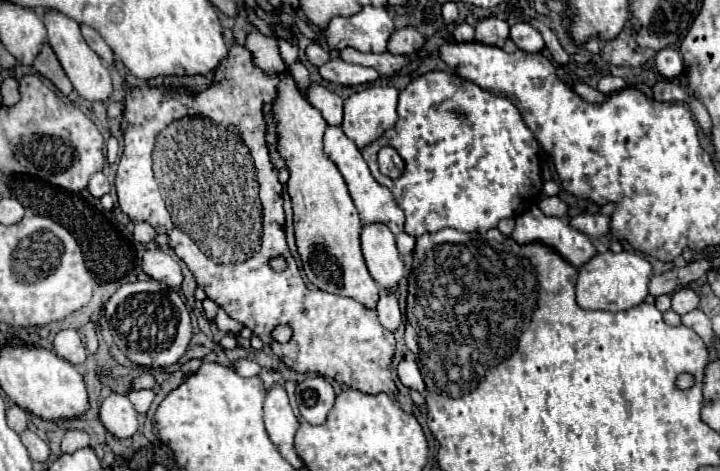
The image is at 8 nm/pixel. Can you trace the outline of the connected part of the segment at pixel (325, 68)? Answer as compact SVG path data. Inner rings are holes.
M342 58L336 60L328 60L326 64L322 64L318 68L318 74L332 82L332 84L340 84L340 86L360 86L360 84L370 84L374 80L378 80L378 72L374 68L366 68L366 66L356 66L356 64L348 64Z

